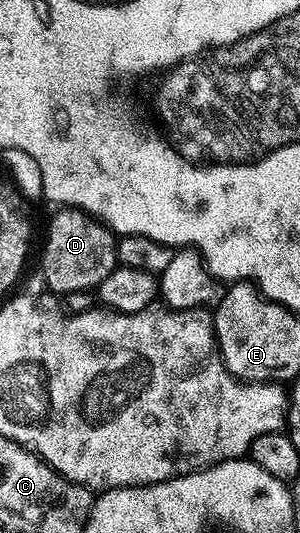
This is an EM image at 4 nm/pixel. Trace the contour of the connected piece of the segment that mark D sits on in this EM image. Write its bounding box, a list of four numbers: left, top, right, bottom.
[41,207,118,295]

